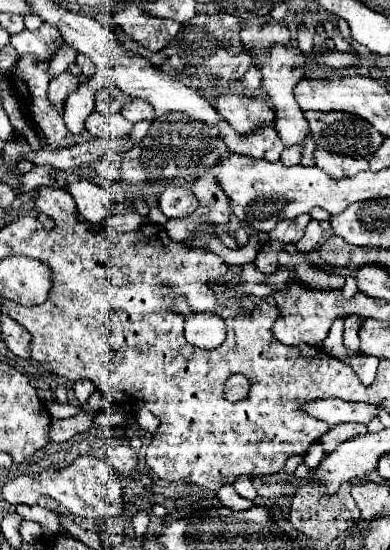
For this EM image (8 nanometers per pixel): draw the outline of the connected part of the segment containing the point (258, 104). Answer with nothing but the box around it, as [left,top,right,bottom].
[211,93,275,133]

